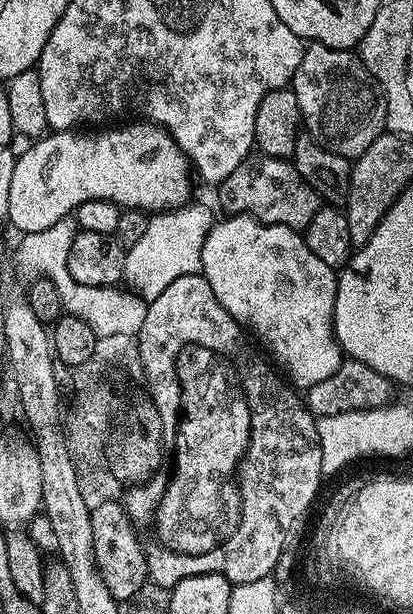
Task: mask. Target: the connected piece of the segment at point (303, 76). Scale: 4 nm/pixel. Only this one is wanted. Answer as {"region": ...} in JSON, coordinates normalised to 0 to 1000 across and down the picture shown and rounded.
{"region":[[[748,72],[731,103],[722,103],[722,116],[712,116],[702,142],[722,161],[734,208],[787,243],[860,259],[935,215],[939,168],[918,135],[860,85]]]}

